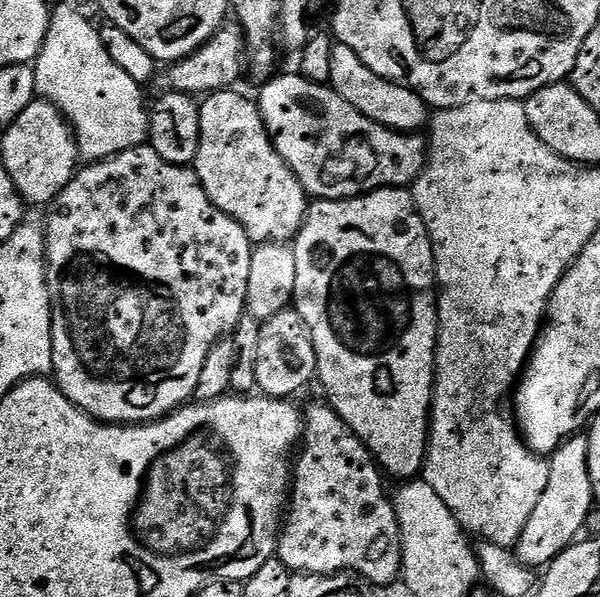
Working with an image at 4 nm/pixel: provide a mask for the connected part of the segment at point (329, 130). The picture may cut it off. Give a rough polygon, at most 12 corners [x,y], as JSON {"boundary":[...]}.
{"boundary":[[299,72],[259,87],[309,199],[408,188],[419,133],[362,116]]}

